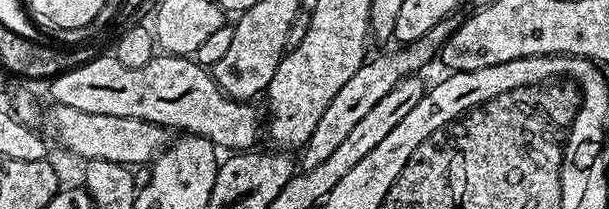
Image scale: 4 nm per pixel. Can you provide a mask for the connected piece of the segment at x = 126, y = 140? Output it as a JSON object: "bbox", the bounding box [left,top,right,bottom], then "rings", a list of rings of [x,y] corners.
{"bbox":[49,105,164,167],"rings":[[[55,105],[49,113],[49,121],[55,124],[55,133],[59,141],[71,153],[82,159],[92,161],[112,161],[118,165],[136,167],[146,166],[155,160],[164,148],[164,126],[154,125],[151,121],[142,121],[121,115],[93,115],[89,111],[77,111],[77,107]]]}

